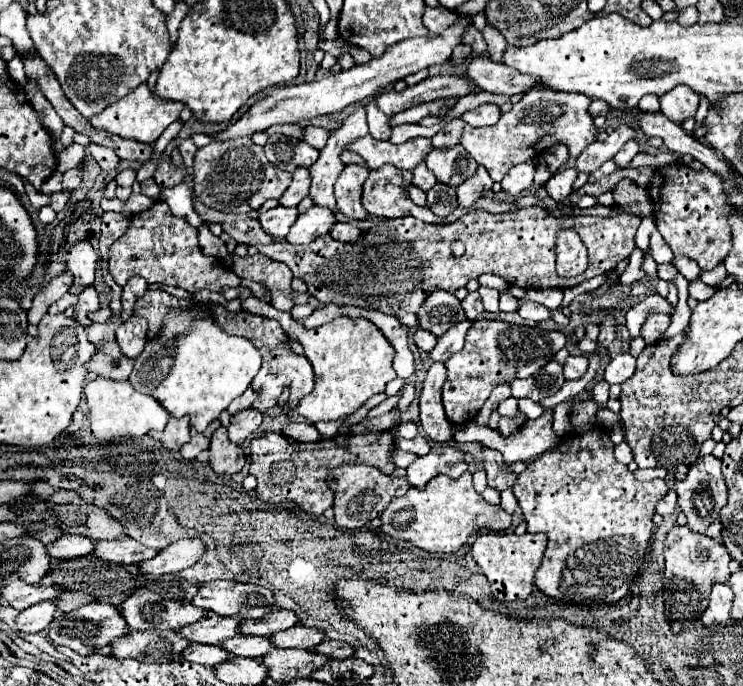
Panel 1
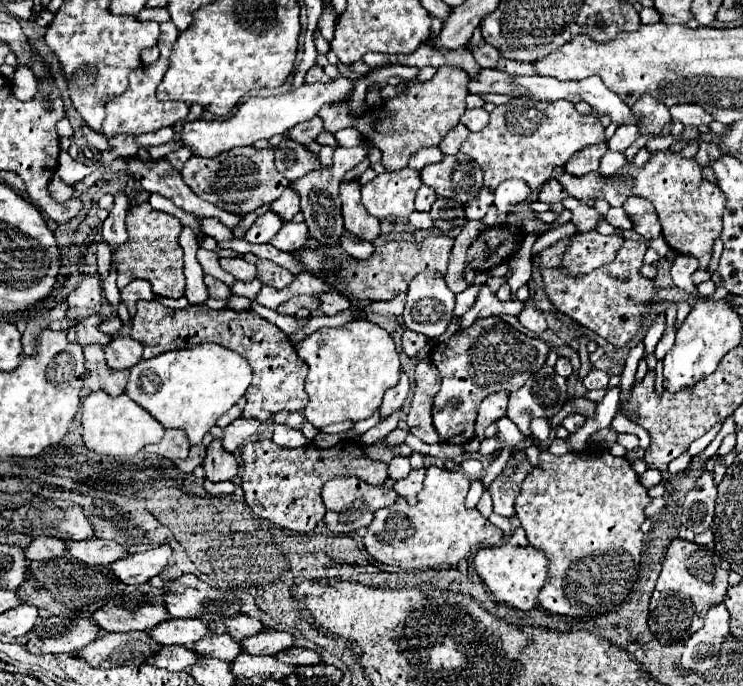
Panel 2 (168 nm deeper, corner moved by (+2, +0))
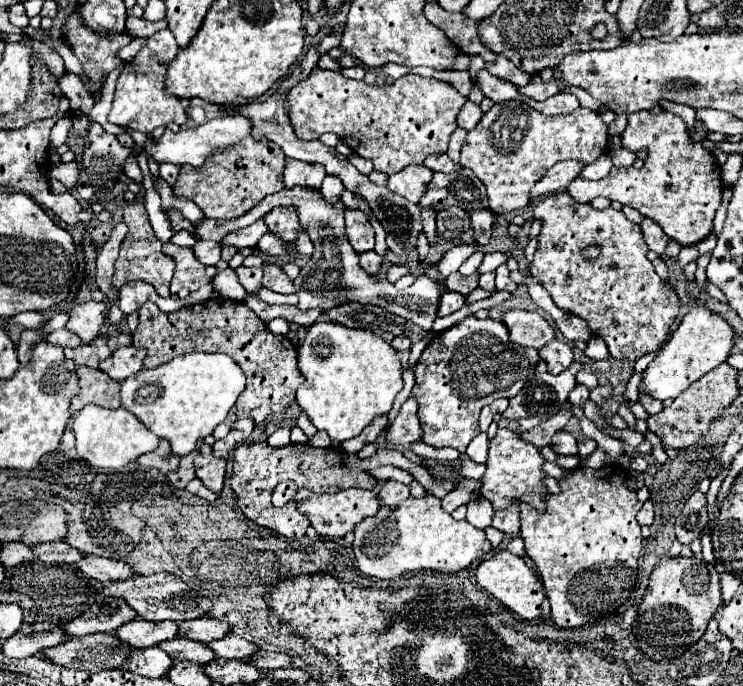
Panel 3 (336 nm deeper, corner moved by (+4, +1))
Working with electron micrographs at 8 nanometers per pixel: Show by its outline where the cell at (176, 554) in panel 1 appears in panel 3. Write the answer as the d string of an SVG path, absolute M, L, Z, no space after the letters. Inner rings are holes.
M83 557L75 563L75 567L89 579L107 583L107 581L115 581L115 579L129 579L133 577L133 571L127 567L127 563L123 561L113 561L113 559L105 559L105 557Z

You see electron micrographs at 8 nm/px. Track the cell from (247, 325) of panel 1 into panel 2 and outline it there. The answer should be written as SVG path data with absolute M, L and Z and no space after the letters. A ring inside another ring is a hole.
M139 300L137 312L131 318L131 336L143 342L145 346L143 358L153 358L161 352L173 348L187 348L189 344L199 342L217 342L245 356L253 370L253 382L245 392L247 404L243 408L243 418L257 418L265 422L267 418L281 410L299 412L307 404L307 392L303 390L303 382L309 366L301 362L287 334L283 334L265 318L257 316L253 310L249 312L235 312L231 308L209 310L205 304L187 306L183 310L171 310L157 300Z

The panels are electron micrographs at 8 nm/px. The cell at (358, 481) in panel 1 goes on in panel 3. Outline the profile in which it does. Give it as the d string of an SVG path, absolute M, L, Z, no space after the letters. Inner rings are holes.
M343 489L343 491L335 493L335 495L331 495L331 493L313 495L309 499L299 501L297 507L311 521L311 527L317 531L317 535L327 537L327 539L337 539L337 537L345 537L347 533L351 533L353 527L357 523L361 523L365 517L375 515L379 511L379 499L375 497L373 491Z

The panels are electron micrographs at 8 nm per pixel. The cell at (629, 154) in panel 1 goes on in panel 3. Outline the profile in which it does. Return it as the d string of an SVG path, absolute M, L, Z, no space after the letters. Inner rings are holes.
M605 155L599 163L585 165L585 167L581 169L579 177L581 177L581 179L601 179L601 177L605 177L605 175L611 171L611 167L613 167L613 163L611 163L609 155Z

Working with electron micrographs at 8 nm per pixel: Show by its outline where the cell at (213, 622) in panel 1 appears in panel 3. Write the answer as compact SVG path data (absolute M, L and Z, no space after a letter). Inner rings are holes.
M133 619L121 625L115 635L133 649L145 649L159 645L165 639L177 637L177 623L161 621L161 623L147 623L145 619Z

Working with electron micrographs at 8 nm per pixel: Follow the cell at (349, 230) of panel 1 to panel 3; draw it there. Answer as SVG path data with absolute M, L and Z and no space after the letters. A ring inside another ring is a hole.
M369 251L367 255L359 255L361 259L361 267L369 273L369 275L377 275L381 271L383 265L383 257L379 257L375 251Z

